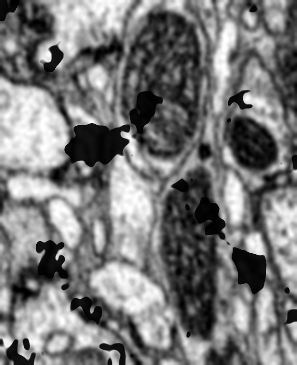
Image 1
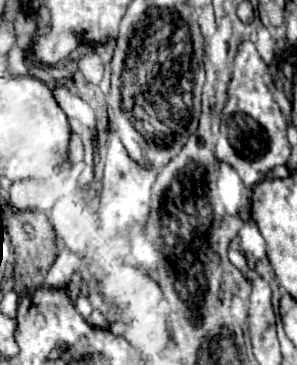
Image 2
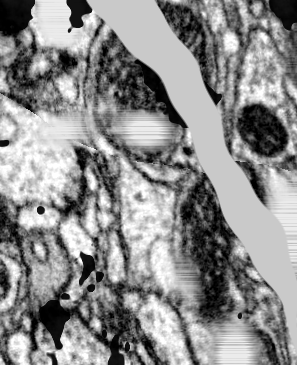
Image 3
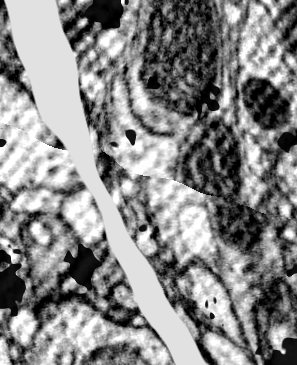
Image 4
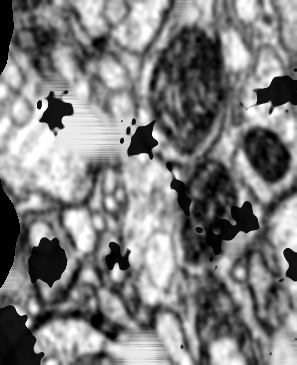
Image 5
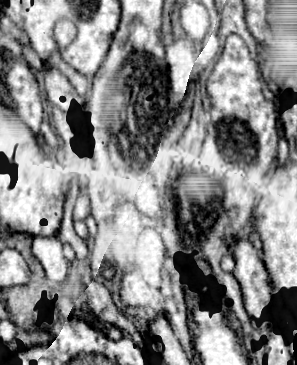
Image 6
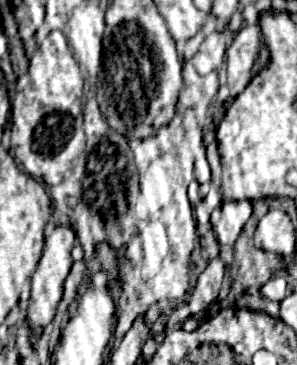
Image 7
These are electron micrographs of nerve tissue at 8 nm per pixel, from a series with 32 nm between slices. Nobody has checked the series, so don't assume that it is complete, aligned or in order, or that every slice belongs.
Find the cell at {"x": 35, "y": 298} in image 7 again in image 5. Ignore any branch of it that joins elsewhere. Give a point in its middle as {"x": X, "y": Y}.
{"x": 261, "y": 280}

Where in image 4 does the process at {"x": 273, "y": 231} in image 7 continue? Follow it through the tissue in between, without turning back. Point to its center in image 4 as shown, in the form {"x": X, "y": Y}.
{"x": 41, "y": 236}

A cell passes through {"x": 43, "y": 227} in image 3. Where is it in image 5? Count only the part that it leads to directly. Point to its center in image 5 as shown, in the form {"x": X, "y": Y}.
{"x": 36, "y": 203}

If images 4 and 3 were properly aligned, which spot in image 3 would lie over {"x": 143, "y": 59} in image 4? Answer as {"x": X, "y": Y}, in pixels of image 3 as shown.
{"x": 96, "y": 104}

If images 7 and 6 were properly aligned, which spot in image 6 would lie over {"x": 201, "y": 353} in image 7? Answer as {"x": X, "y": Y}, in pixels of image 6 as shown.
{"x": 102, "y": 363}

